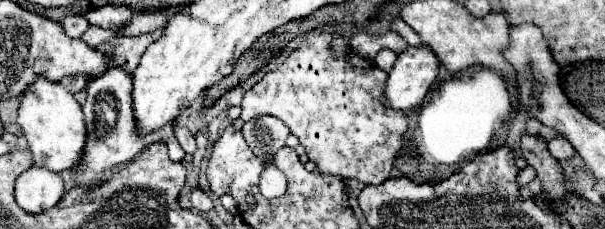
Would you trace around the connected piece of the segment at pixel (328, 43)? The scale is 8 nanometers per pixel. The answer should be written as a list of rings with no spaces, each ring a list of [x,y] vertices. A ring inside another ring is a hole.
[[[314,32],[308,36],[308,42],[300,44],[278,70],[264,74],[260,82],[256,82],[243,97],[241,103],[241,116],[244,122],[272,114],[280,118],[290,132],[300,140],[306,148],[308,158],[324,172],[342,178],[356,178],[364,184],[380,184],[382,180],[390,178],[394,158],[404,146],[404,134],[408,130],[408,118],[404,112],[384,108],[380,104],[380,92],[384,90],[384,78],[388,76],[380,70],[372,60],[358,56],[350,46],[342,54],[332,52],[332,40],[344,36],[352,38],[350,32]]]

